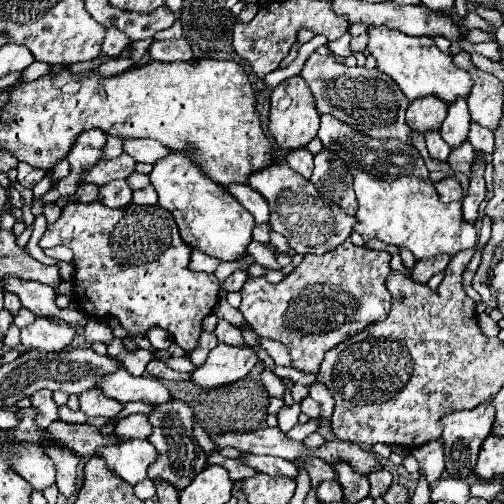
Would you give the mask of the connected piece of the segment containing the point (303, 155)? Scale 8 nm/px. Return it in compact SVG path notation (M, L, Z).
M298 148L298 150L292 150L288 156L288 166L292 170L296 170L298 174L302 174L306 180L310 180L312 176L312 154L308 148Z

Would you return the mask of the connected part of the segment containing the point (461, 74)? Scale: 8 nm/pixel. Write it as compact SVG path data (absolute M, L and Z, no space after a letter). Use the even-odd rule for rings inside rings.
M372 26L368 28L368 50L376 58L376 68L388 74L408 100L434 94L450 104L454 102L454 98L468 96L470 92L470 76L464 70L456 68L450 54L438 50L432 38L414 38L388 26Z

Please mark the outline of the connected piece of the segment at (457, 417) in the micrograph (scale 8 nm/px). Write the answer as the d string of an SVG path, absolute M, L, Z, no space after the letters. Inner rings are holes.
M484 402L472 410L460 410L452 412L440 418L442 424L442 442L444 442L444 452L446 452L446 472L452 478L462 478L466 480L476 466L478 452L482 448L482 442L490 436L490 422L494 420L494 408L490 402Z

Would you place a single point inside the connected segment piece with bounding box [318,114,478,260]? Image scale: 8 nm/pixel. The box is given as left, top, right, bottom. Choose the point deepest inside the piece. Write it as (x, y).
(397, 203)

